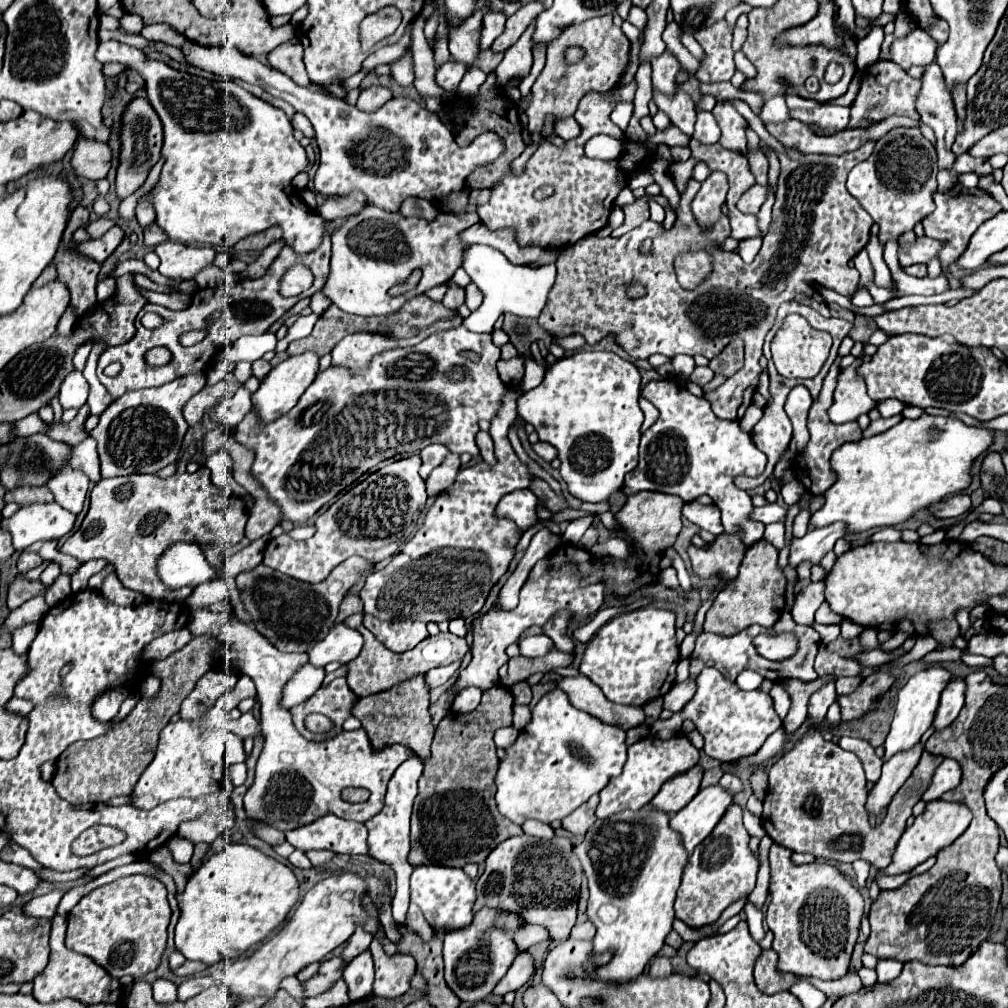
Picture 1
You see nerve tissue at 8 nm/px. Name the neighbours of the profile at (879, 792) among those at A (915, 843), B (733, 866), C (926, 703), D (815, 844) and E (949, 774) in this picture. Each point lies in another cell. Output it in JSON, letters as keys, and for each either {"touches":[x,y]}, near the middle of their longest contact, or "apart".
{"A":"apart","B":"apart","C":{"touches":[901,752]},"D":{"touches":[906,779]},"E":"apart"}

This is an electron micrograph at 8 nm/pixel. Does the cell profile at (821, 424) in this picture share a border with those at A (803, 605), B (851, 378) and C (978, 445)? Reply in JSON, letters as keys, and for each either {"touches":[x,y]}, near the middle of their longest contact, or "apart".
{"A":"apart","B":{"touches":[831,404]},"C":{"touches":[830,462]}}

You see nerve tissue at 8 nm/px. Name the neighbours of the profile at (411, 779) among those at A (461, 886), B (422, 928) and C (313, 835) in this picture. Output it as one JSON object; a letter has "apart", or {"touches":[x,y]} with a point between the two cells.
{"A":{"touches":[409,885]},"B":{"touches":[406,913]},"C":{"touches":[366,837]}}

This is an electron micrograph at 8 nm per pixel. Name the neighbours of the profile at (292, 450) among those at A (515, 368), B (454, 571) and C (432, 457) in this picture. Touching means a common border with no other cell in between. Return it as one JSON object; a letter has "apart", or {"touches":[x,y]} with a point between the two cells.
{"A":{"touches":[499,375]},"B":{"touches":[502,403]},"C":{"touches":[439,443]}}

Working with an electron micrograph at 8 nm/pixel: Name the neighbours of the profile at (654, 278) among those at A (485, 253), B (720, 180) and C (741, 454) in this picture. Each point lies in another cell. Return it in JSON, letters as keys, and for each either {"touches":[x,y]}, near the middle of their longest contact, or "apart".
{"A":{"touches":[551,288]},"B":{"touches":[694,217]},"C":{"touches":[715,413]}}

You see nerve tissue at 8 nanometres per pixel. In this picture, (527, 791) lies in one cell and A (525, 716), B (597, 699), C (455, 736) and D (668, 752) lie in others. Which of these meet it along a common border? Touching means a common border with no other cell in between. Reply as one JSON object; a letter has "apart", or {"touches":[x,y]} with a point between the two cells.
{"A":{"touches":[529,720]},"B":{"touches":[587,712]},"C":{"touches":[495,800]},"D":{"touches":[619,774]}}

